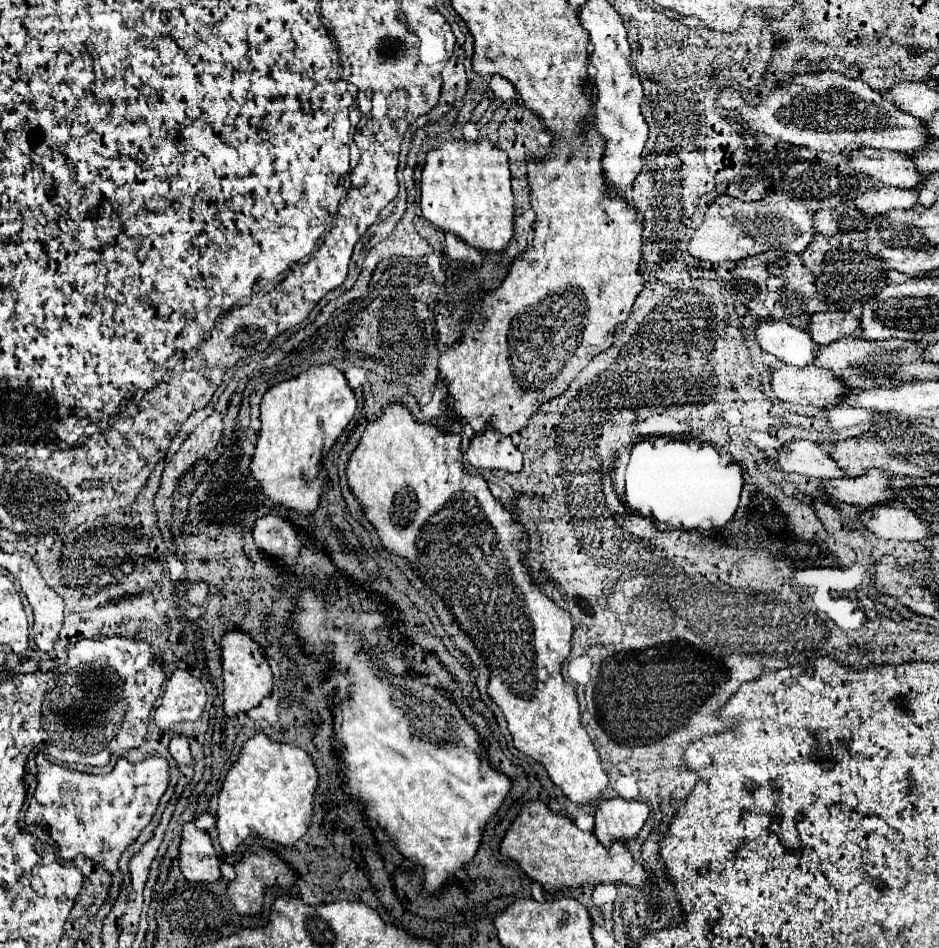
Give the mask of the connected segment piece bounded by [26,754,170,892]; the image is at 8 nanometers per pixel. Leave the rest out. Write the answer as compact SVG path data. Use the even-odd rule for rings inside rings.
M42 754L36 756L36 764L38 786L26 810L26 822L46 828L60 846L62 858L76 858L78 854L84 854L98 862L98 866L110 870L114 876L114 892L118 892L118 886L124 882L118 860L154 816L170 782L168 760L152 756L130 764L126 758L118 758L110 774L98 776L56 766Z

